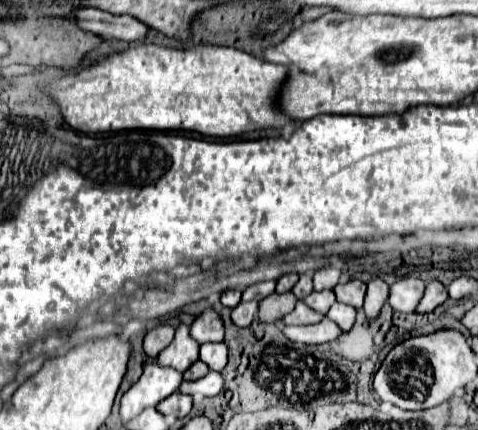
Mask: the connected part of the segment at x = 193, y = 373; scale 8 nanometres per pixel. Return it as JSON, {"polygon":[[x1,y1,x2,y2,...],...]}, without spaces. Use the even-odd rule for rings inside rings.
{"polygon":[[196,362,196,364,192,364,186,372,184,372,184,380,198,380,198,378,202,378,202,376,206,376,208,374,208,366,204,364,204,362]]}

